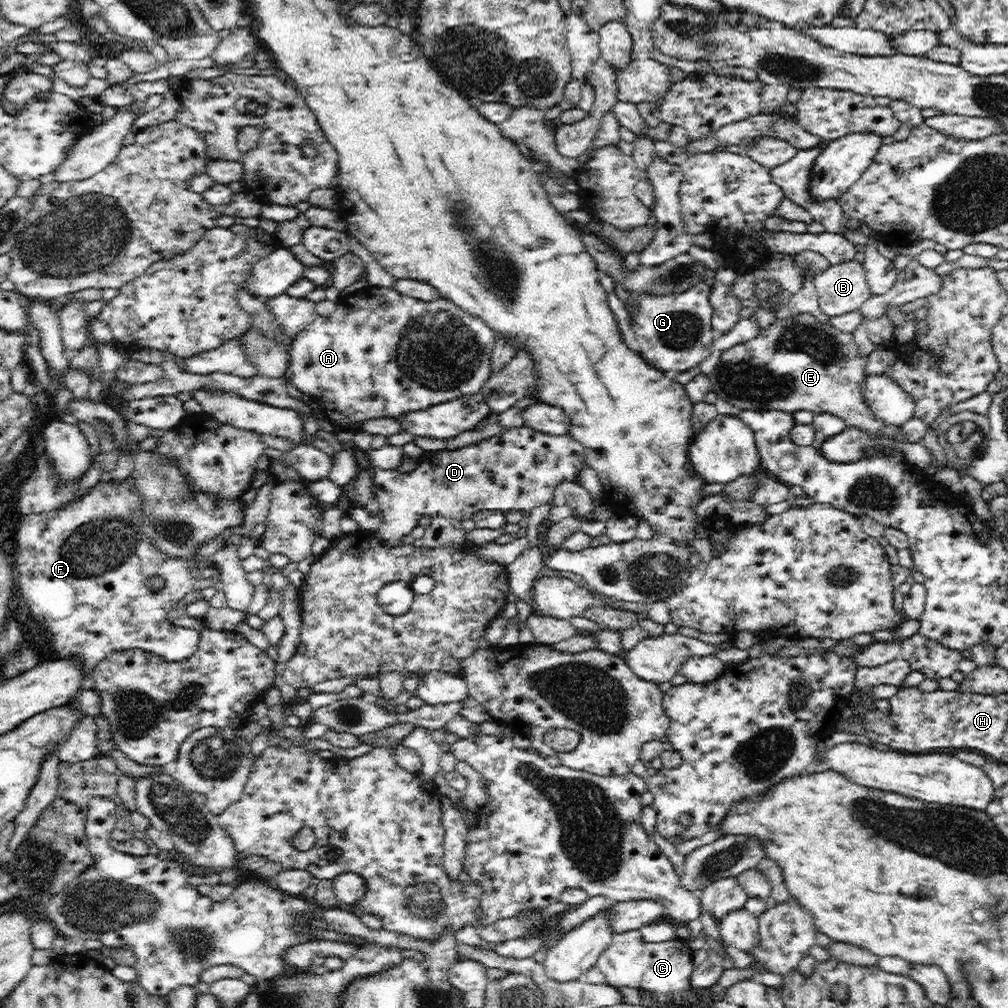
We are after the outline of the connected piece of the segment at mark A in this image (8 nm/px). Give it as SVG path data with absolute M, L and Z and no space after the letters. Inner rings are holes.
M370 284L360 293L373 311L336 311L332 316L318 316L304 332L294 338L287 377L318 404L321 418L335 429L361 430L374 420L404 420L410 414L430 410L469 394L476 394L488 380L495 334L479 318L447 301L426 302L402 296L391 287Z

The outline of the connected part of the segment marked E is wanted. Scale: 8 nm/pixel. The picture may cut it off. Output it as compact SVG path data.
M799 313L787 319L780 319L766 330L759 330L756 338L726 349L720 362L708 376L710 390L744 410L750 408L762 410L783 410L789 413L800 410L816 414L832 414L844 419L849 427L858 427L868 431L878 431L884 435L896 435L899 440L899 428L887 426L875 420L868 410L859 391L860 383L866 378L863 373L866 358L860 358L853 334L842 332L832 324L824 324L810 313Z

